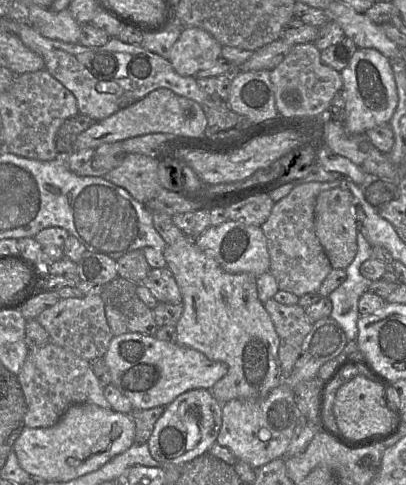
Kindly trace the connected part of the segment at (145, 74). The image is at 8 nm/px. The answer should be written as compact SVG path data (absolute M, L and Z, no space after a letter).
M25 19L20 20L19 30L16 35L25 46L44 59L45 70L75 96L79 113L95 121L100 121L111 116L159 88L169 89L175 94L194 100L199 104L204 103L205 100L209 98L209 96L199 88L195 76L181 76L175 72L169 60L146 50L141 45L123 43L117 37L110 37L109 41L100 47L85 47L78 43L65 43L43 37Z

